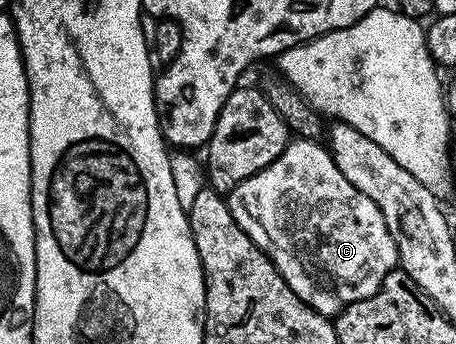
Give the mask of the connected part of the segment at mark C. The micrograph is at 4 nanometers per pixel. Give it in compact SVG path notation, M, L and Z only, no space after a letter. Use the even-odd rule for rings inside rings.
M293 138L286 149L266 169L246 177L226 196L234 221L267 253L280 276L298 293L304 303L310 304L320 315L335 317L354 301L370 297L382 285L386 273L397 270L398 260L394 237L378 213L378 205L358 193L338 169L332 153L323 142L315 139Z

